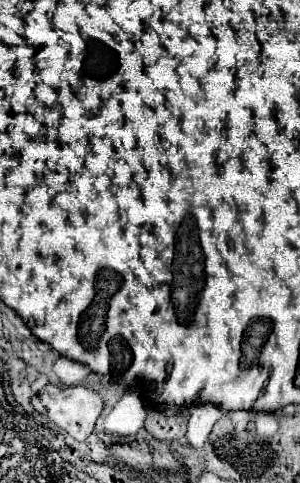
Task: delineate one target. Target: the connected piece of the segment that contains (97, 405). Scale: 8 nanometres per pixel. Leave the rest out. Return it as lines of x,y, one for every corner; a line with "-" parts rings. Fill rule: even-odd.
47,384
43,390
39,390
33,400
31,400
33,408
39,412
39,414
45,414
55,426
67,430
75,440
83,442
91,432
93,432
93,426
95,426
95,420
99,418
101,410
103,410
103,398
85,388
85,386
55,386
55,384

